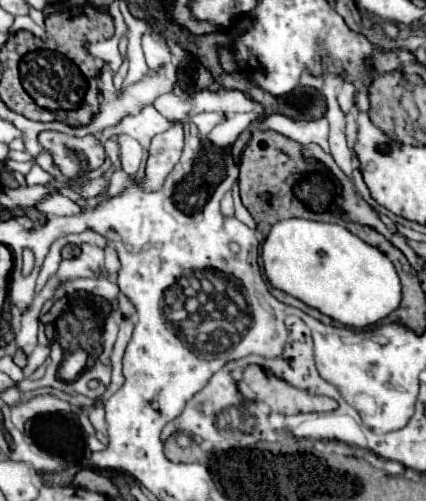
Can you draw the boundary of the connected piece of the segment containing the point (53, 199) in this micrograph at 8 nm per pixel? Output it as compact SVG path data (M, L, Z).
M55 193L47 201L41 201L37 205L37 209L47 215L77 215L77 213L81 213L81 207L77 203L73 203L71 199L63 197L61 193Z

